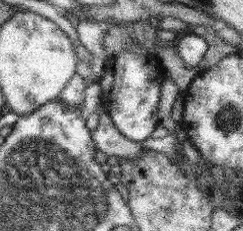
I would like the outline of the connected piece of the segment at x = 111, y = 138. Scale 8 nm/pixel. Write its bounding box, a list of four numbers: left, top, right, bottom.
[92,109,146,159]

